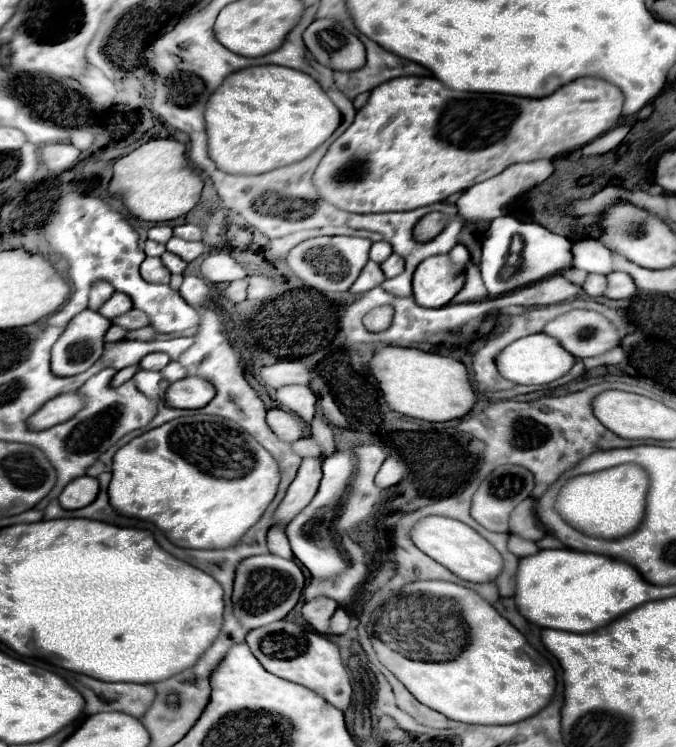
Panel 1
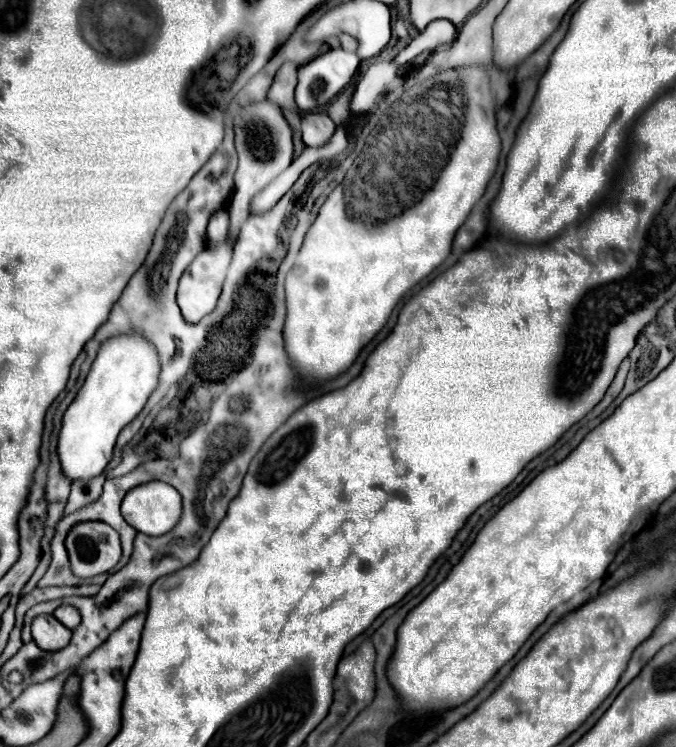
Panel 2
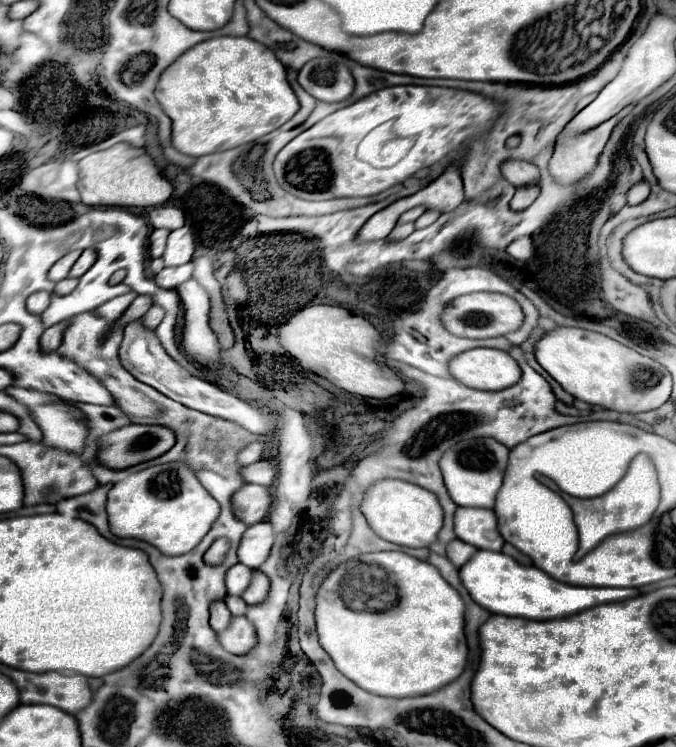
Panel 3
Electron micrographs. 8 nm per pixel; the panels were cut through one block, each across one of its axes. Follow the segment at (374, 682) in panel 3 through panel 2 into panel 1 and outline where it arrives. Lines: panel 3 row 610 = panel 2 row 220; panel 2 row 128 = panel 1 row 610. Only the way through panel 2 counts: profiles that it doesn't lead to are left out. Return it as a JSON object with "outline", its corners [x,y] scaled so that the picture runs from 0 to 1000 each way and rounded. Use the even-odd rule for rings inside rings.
{"outline":[[[618,776],[568,803],[544,835],[559,884],[627,945],[689,969],[763,969],[796,956],[817,937],[822,910],[814,886],[793,873],[772,846],[737,822],[701,790],[657,776]]]}

